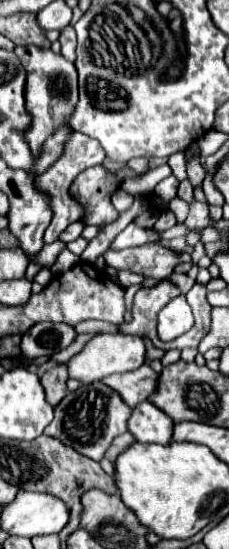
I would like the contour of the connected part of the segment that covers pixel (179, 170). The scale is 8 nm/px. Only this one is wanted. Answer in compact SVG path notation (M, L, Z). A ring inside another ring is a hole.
M175 153L175 155L171 155L169 161L167 161L167 165L169 165L171 171L173 171L173 175L175 175L179 181L183 181L183 179L187 177L187 173L185 173L185 163L187 163L185 153Z

